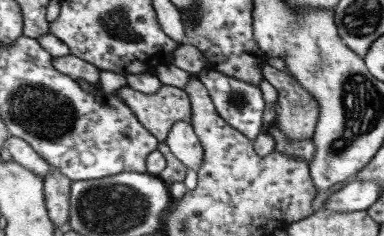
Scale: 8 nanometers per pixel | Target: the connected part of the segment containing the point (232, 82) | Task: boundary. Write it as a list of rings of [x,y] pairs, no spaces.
[[[201,68],[195,75],[208,91],[217,115],[247,139],[251,141],[255,139],[260,130],[264,129],[261,124],[263,95],[259,86],[238,80],[236,77],[223,75],[209,68]]]

